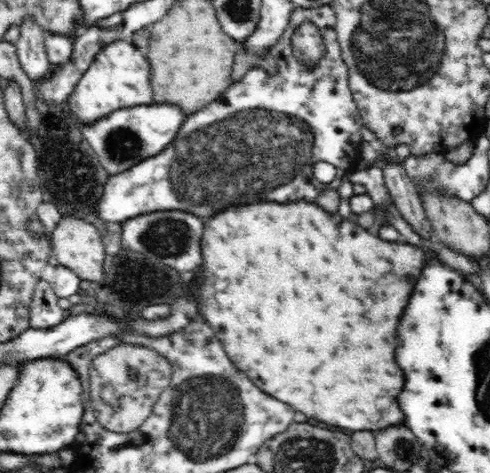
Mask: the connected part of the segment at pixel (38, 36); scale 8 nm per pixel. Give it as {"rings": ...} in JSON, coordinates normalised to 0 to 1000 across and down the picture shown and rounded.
{"rings":[[[61,38],[47,42],[41,55],[39,85],[33,89],[37,127],[55,161],[71,173],[92,165],[104,131],[92,106],[94,68]]]}

